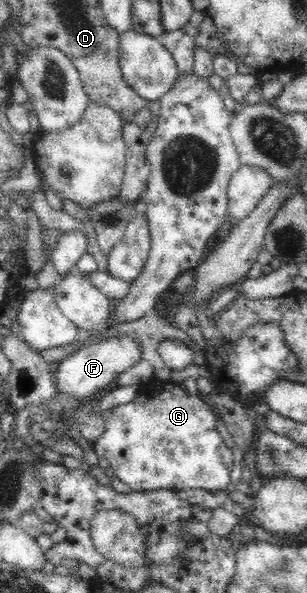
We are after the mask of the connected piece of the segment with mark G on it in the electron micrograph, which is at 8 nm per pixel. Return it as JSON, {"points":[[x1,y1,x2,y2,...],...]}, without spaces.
{"points":[[154,379,142,383,134,401,118,404,105,414,104,435,92,448,106,466,107,471,136,491,155,489,208,489,218,491,229,484,230,472,234,465,232,449,224,442,216,428,216,415,198,394,192,395,171,382]]}

